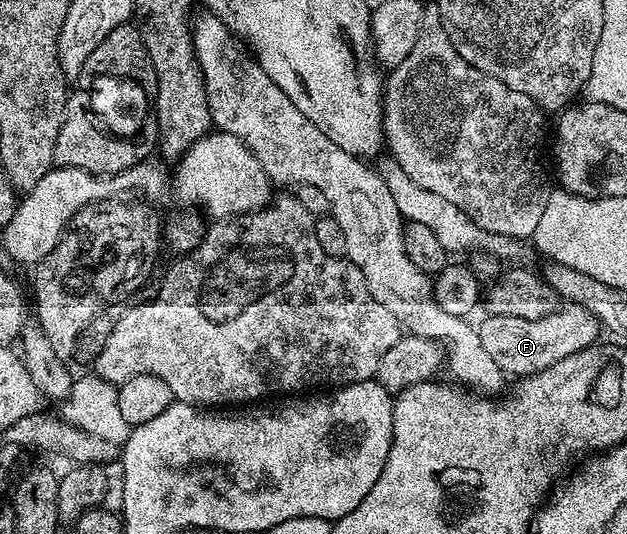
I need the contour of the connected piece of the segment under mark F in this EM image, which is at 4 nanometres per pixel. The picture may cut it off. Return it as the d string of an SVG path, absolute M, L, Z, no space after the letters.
M563 303L556 311L545 318L526 320L524 318L509 318L508 315L492 315L482 318L482 324L477 325L480 334L480 342L483 343L484 350L490 355L492 362L496 363L505 375L514 375L514 378L530 376L532 373L539 373L546 370L548 366L555 365L562 361L569 354L578 353L582 349L589 348L597 343L598 334L602 332L598 319L579 304Z

